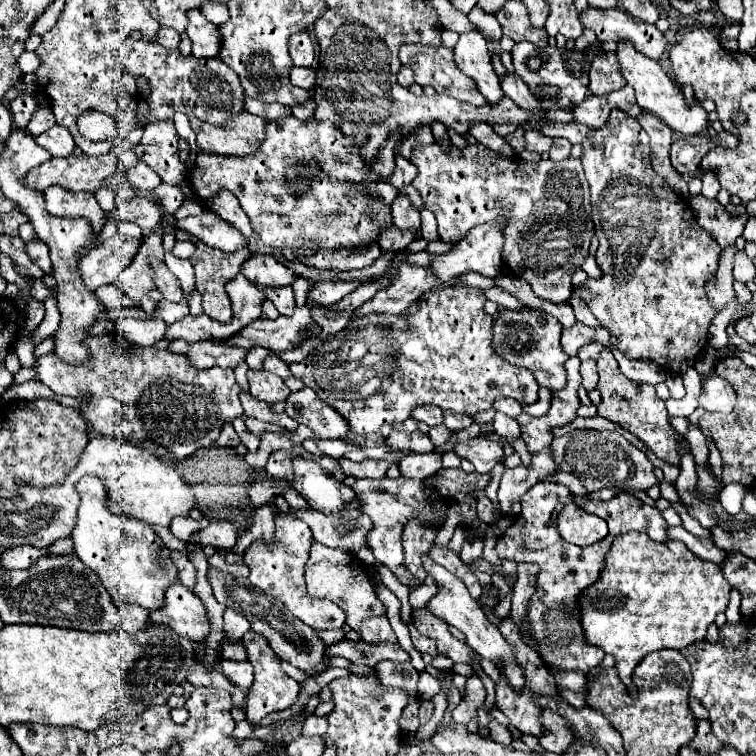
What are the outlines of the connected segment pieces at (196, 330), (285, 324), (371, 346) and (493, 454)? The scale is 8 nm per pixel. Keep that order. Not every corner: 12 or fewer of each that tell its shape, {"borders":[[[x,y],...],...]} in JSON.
{"borders":[[[189,314],[167,326],[167,340],[189,344],[225,336],[223,324]],[[307,300],[293,316],[253,320],[229,342],[271,352],[297,348],[317,324],[315,306],[327,320],[341,312]],[[479,288],[357,318],[293,376],[359,436],[537,402]],[[483,436],[455,442],[479,474],[489,474],[505,458],[501,444]]]}

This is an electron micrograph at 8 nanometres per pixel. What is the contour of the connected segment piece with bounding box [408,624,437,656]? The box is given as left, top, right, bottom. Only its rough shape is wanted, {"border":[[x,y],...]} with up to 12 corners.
{"border":[[411,624],[408,625],[413,646],[421,654],[437,654],[431,640],[419,634]]}

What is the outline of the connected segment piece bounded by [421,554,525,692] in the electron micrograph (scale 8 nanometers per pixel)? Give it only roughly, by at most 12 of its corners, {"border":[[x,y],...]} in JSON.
{"border":[[427,554],[437,594],[427,610],[455,626],[481,656],[503,670],[515,692],[525,688],[511,646],[449,570]]}

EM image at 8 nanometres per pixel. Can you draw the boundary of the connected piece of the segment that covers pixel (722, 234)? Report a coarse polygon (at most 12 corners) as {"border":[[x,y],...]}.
{"border":[[693,196],[699,226],[721,250],[735,246],[747,219],[732,217],[717,200]]}

